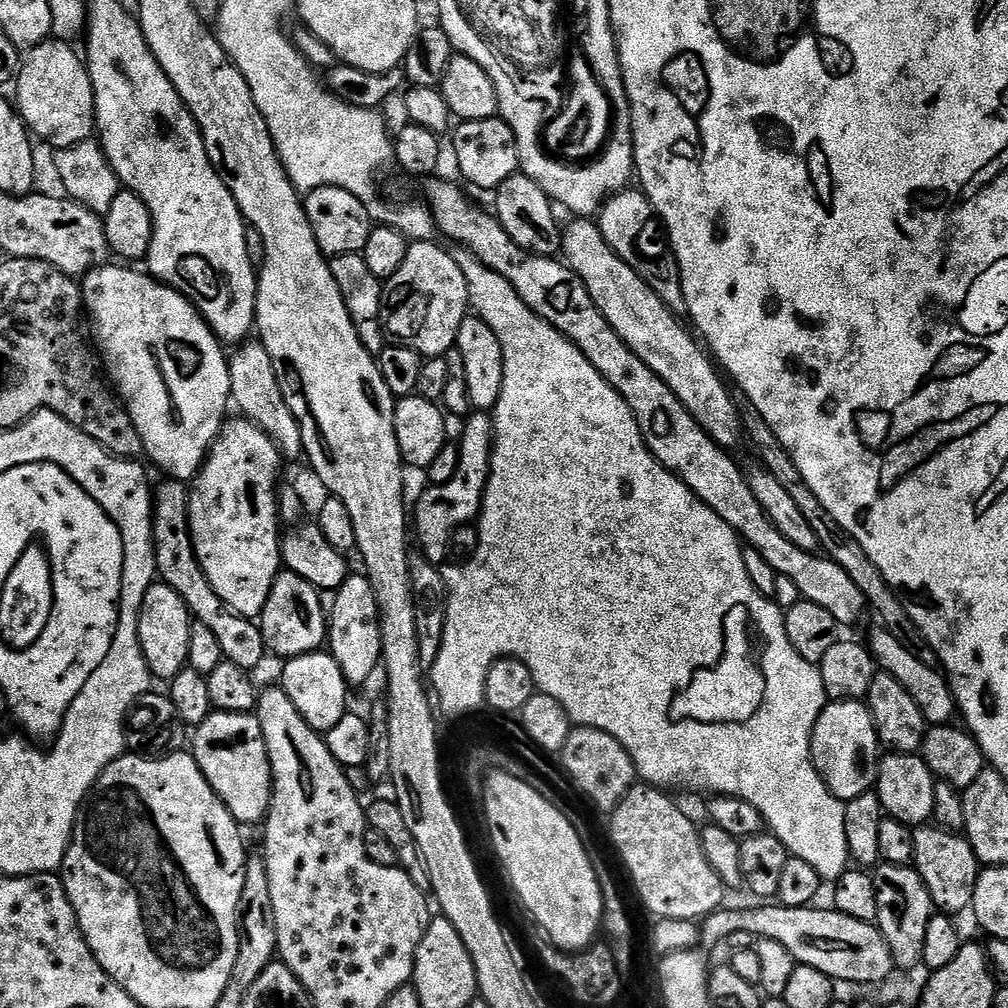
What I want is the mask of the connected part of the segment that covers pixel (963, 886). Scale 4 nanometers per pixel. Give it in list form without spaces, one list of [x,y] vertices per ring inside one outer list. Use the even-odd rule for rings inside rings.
[[[920,826],[913,831],[912,841],[912,864],[930,894],[933,909],[940,914],[967,913],[972,907],[976,879],[982,871],[982,865],[976,859],[968,839],[955,832],[943,832],[935,826]]]

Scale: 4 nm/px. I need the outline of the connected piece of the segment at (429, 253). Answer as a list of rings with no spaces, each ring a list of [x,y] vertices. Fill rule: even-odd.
[[[412,242],[408,245],[408,253],[402,262],[402,266],[398,266],[398,270],[383,285],[384,297],[382,298],[382,306],[380,307],[380,318],[384,325],[384,331],[392,339],[392,337],[401,347],[410,348],[424,358],[440,358],[447,355],[455,347],[458,330],[462,326],[465,316],[469,315],[470,305],[468,302],[468,287],[466,286],[466,278],[462,274],[462,270],[458,266],[455,255],[444,248],[439,248],[436,242]]]

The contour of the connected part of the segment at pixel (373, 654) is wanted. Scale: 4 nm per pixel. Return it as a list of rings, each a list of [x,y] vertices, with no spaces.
[[[349,574],[340,588],[335,590],[332,612],[327,613],[327,651],[342,670],[350,686],[364,684],[382,664],[382,638],[380,637],[380,611],[374,598],[374,586],[370,586],[367,575]]]

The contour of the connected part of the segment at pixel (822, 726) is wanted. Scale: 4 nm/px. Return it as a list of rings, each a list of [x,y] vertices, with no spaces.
[[[833,700],[825,704],[812,731],[812,765],[833,796],[845,802],[873,791],[882,745],[867,703]]]

